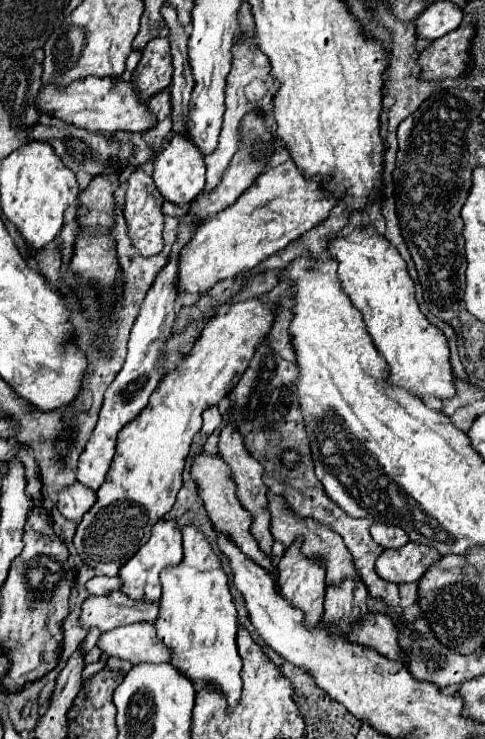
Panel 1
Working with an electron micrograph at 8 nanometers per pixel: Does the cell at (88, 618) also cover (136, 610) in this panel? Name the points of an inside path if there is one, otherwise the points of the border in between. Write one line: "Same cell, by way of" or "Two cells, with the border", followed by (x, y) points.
Same cell, by way of (112, 620)

